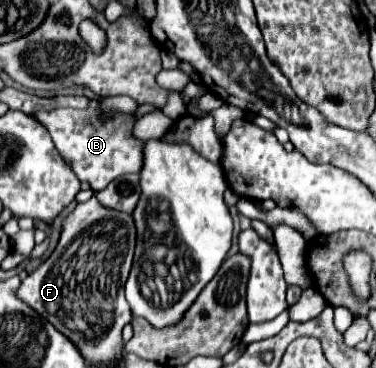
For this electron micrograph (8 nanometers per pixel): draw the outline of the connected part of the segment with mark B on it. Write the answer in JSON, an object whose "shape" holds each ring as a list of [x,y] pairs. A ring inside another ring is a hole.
{"shape":[[[93,99],[87,109],[41,109],[31,113],[41,125],[47,127],[59,153],[71,163],[75,175],[87,181],[97,193],[113,179],[125,173],[139,173],[143,165],[143,141],[131,135],[135,119],[131,115],[113,115],[105,121],[97,119],[99,101]]]}

